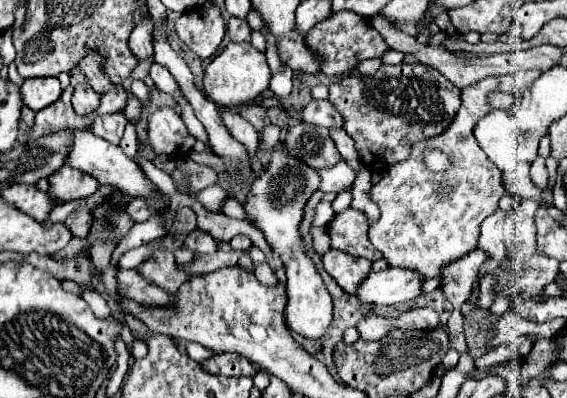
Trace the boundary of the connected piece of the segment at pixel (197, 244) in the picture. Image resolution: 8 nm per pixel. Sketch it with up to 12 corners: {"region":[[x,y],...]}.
{"region":[[194,229],[183,247],[199,254],[217,250],[214,239]]}

